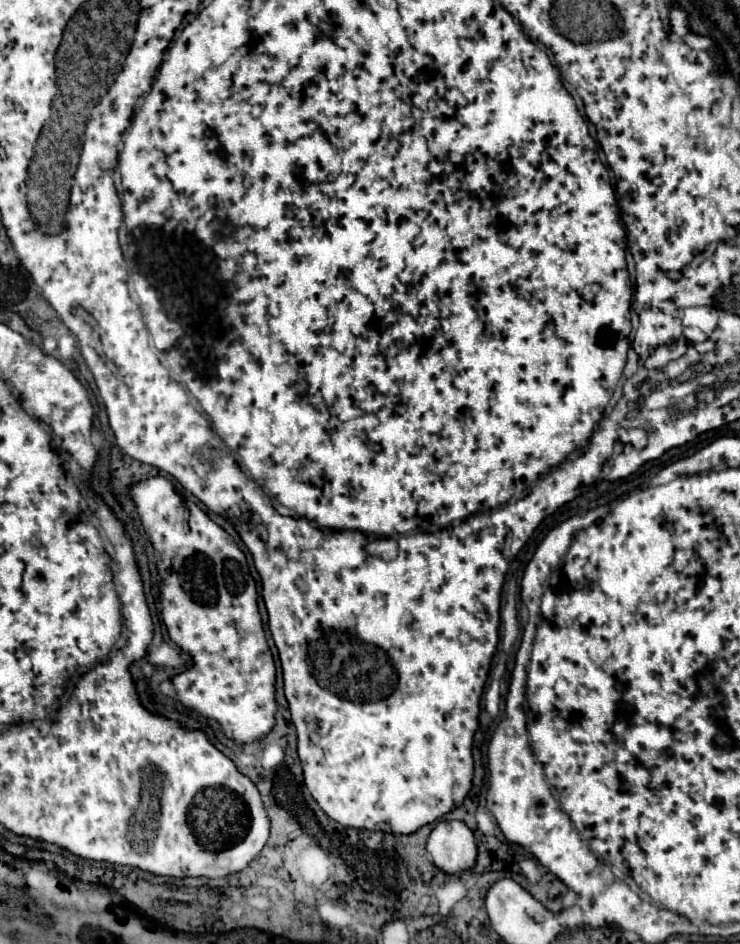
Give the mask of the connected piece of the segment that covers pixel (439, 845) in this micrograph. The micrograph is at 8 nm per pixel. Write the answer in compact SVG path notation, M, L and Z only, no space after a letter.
M439 821L427 841L431 861L447 875L473 869L477 845L473 831L461 821Z

